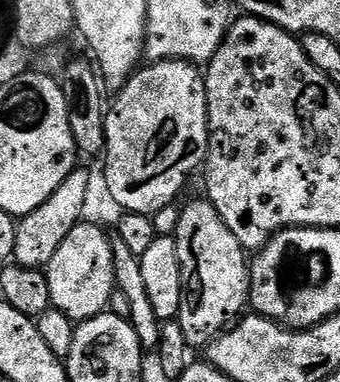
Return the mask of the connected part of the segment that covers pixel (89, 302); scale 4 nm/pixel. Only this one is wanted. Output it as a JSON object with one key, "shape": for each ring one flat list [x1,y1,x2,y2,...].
{"shape":[[84,222,76,224,72,233,68,233,64,241,60,241,60,249,56,249,56,257,52,257,52,261,44,268,48,281,50,305,60,309,60,313,64,313,69,319,75,321,91,319,103,314,110,306,110,298,116,290,114,286,114,248,111,236,108,237,105,233,107,232,96,224]]}

